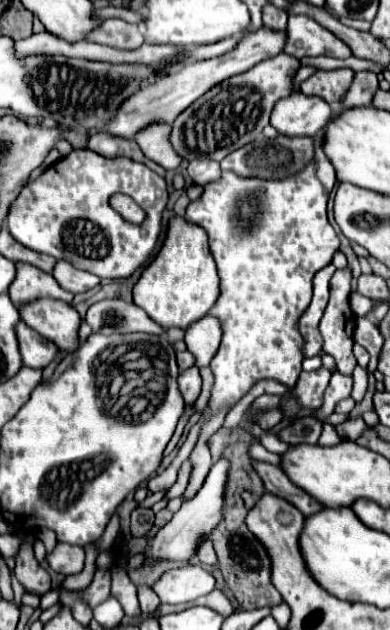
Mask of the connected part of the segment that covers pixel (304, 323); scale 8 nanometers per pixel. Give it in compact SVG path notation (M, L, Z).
M328 265L314 275L312 303L308 305L308 309L302 313L302 317L298 321L298 331L304 339L304 349L302 349L304 357L314 357L322 353L323 342L318 325L320 317L326 309L326 303L328 303L328 281L330 281L334 271L336 271L336 267Z

